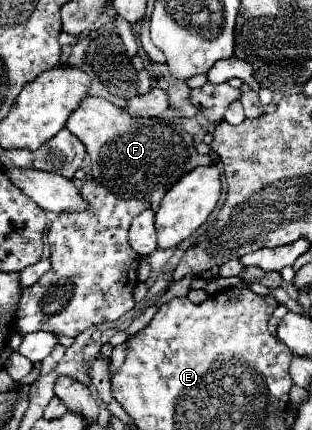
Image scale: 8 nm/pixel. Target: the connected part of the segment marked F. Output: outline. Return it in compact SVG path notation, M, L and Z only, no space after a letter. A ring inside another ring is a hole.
M86 95L78 109L68 117L66 129L84 143L88 155L92 157L90 175L94 179L118 197L148 199L154 211L166 191L180 177L194 167L212 165L210 155L196 153L192 137L178 123L130 117L124 109L102 97Z

